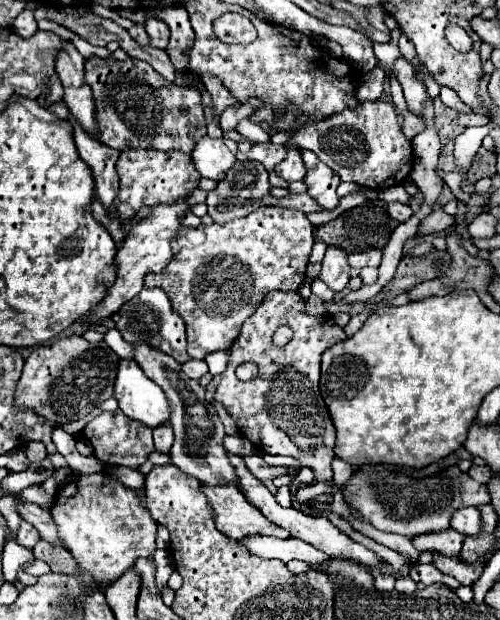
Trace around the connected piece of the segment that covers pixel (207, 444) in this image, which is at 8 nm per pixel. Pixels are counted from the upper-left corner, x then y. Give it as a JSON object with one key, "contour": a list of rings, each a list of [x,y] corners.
{"contour":[[[137,346],[135,348],[135,362],[141,366],[147,378],[157,382],[169,404],[171,404],[171,426],[175,430],[175,442],[171,446],[171,462],[183,470],[185,474],[197,478],[203,484],[217,484],[217,482],[231,482],[237,484],[235,470],[229,464],[227,450],[223,448],[223,424],[215,410],[211,408],[209,412],[209,402],[205,400],[205,388],[197,382],[191,380],[187,374],[181,374],[179,378],[179,362],[167,354],[161,354],[159,350],[149,350],[149,346]]]}

